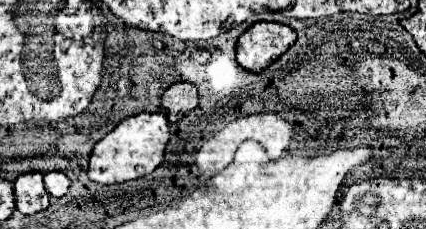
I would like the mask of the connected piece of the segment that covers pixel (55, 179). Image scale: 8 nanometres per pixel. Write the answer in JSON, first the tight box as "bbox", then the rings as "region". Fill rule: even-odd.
{"bbox":[45,171,71,199],"region":[[[61,171],[45,173],[45,187],[47,187],[47,191],[49,191],[53,197],[57,197],[57,199],[63,197],[63,195],[67,193],[69,185],[71,185],[71,181],[69,181],[69,177],[67,177],[65,173],[61,173]]]}

